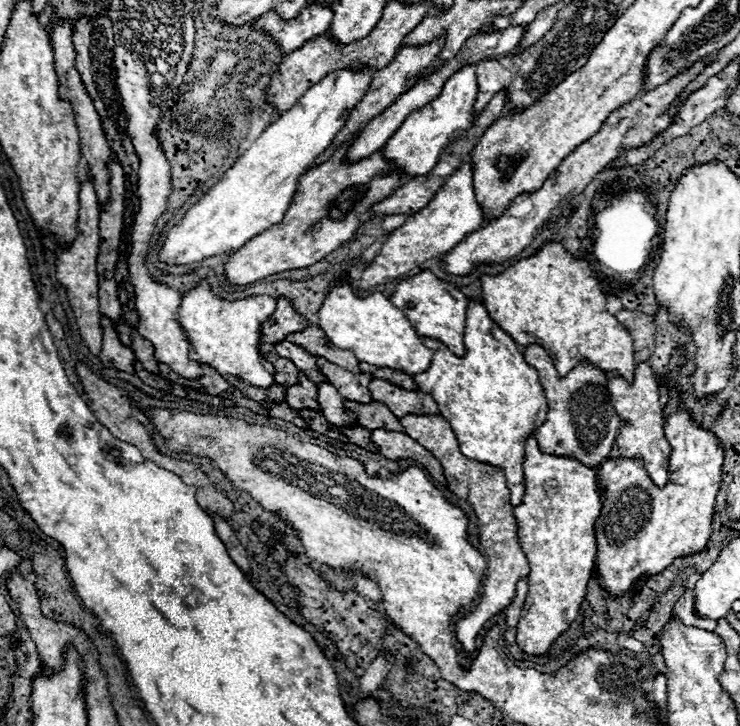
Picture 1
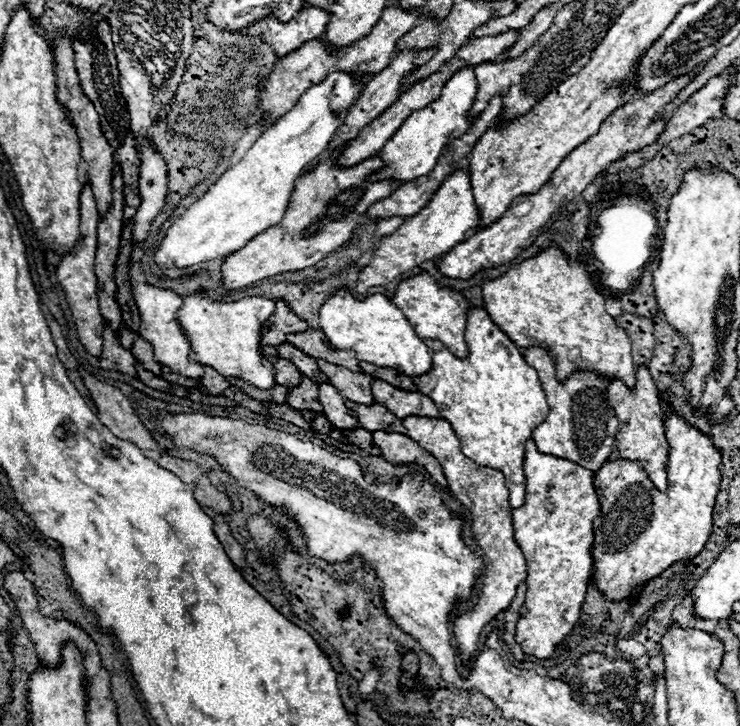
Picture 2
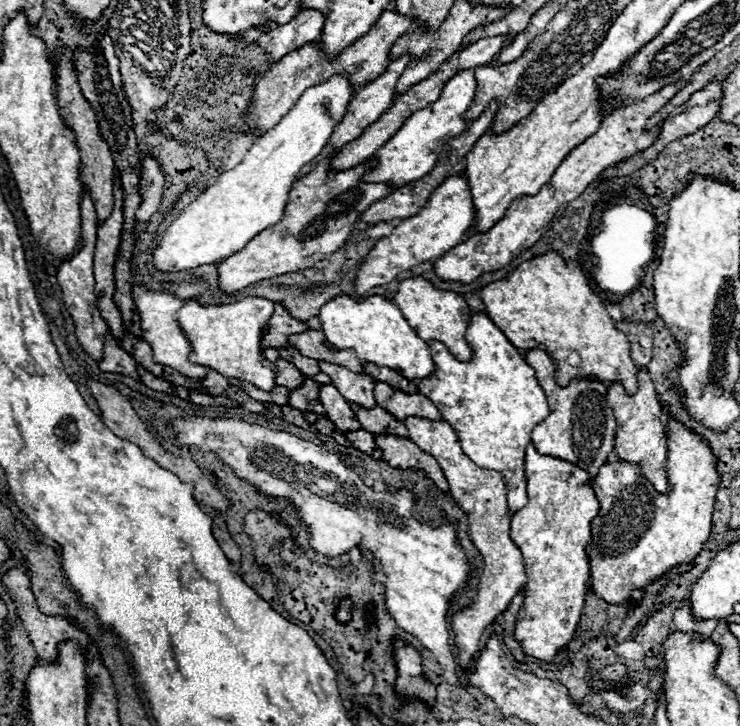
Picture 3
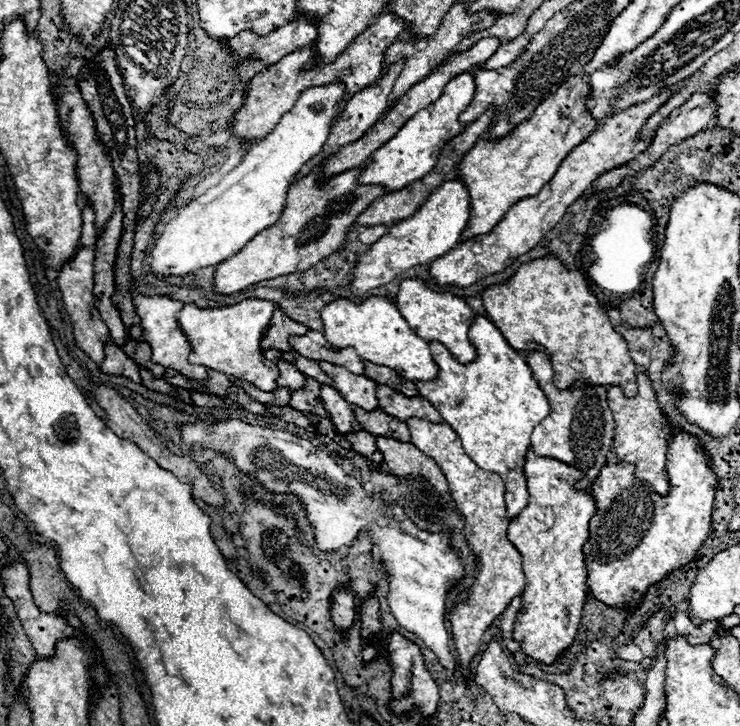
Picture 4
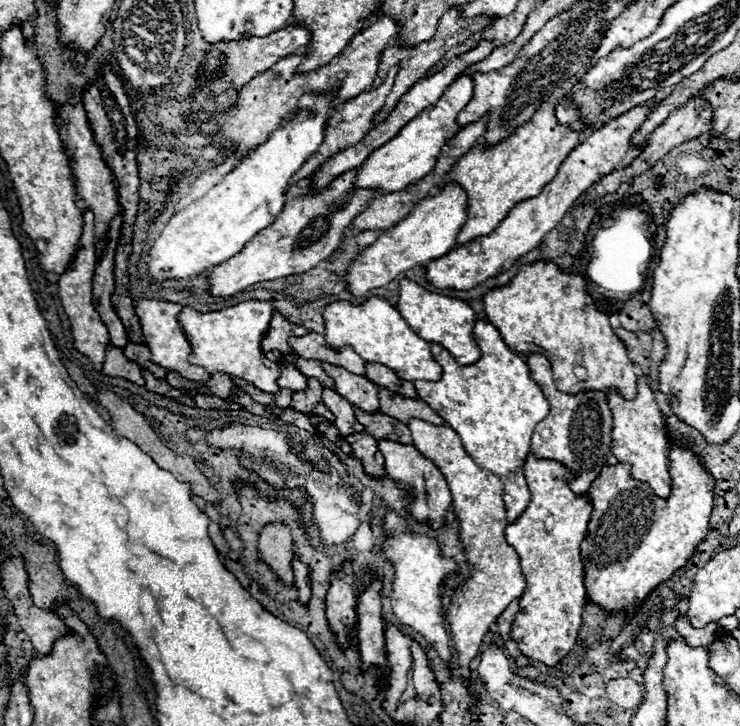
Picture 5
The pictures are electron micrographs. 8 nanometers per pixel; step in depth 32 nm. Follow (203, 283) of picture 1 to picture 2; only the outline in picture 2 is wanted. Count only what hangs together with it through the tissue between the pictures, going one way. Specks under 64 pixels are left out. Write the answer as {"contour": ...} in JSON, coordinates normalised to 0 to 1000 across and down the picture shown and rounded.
{"contour":[[[276,399],[251,408],[238,438],[259,477],[257,496],[286,504],[300,518],[327,521],[357,537],[370,532],[370,504],[351,485],[354,446],[365,438],[365,433],[370,433],[370,424],[373,416],[359,408],[338,408],[314,419],[286,413],[278,408]]]}

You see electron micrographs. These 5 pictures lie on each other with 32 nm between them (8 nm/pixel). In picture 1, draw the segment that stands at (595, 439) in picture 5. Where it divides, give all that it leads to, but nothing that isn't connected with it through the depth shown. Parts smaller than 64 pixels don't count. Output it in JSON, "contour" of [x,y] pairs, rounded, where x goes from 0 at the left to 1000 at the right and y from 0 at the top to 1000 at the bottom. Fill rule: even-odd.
{"contour":[[[730,474],[711,477],[708,496],[730,512],[730,529],[735,534],[738,548],[743,551],[741,554],[743,567],[735,584],[724,590],[724,606],[730,620],[738,625],[746,623],[754,628],[776,628],[792,642],[811,642],[822,631],[830,614],[838,584],[838,576],[830,559],[824,556],[824,545],[822,545],[822,523],[824,523],[822,515],[805,507],[803,501],[797,501],[797,496],[789,496],[776,510],[770,510],[768,518],[757,521],[751,515],[749,499]],[[786,592],[792,592],[792,603],[800,606],[800,612],[786,609],[789,606],[784,603]]]}

